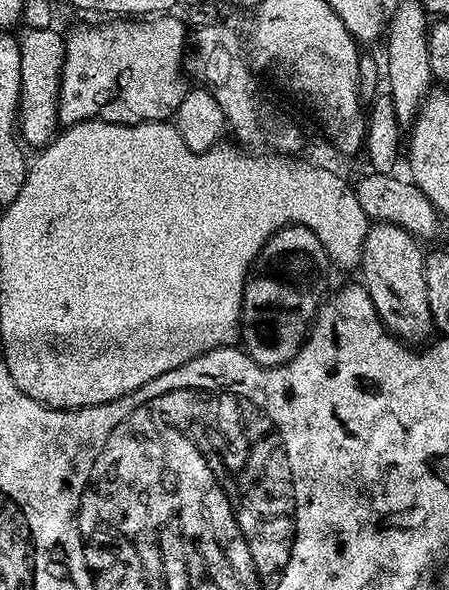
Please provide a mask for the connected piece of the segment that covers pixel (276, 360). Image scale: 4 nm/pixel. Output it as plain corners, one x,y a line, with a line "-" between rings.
285,226
283,230
279,230
272,239
272,244
267,244
262,251
256,256
252,267
252,276
247,278
246,287
242,293
242,324
240,327
240,342
244,347
250,359
258,362
262,366
279,366
288,360
292,360
296,356
298,349
302,347
302,342
307,334
310,333
310,325
314,322
314,316
318,313
318,307
324,301
324,293
322,294
322,281
326,278
326,269
331,269
332,263
327,250
320,244
320,240
306,226

